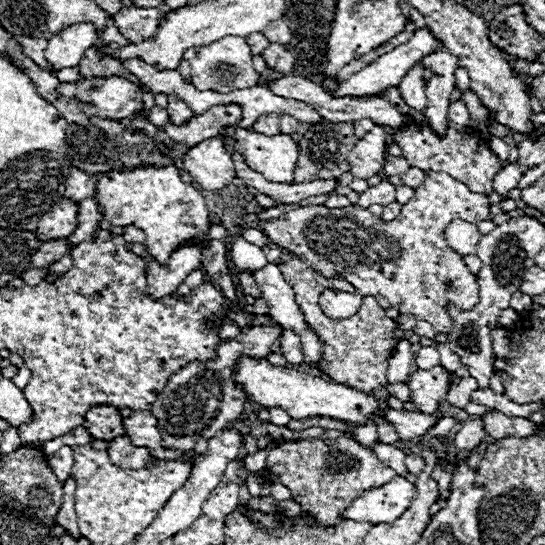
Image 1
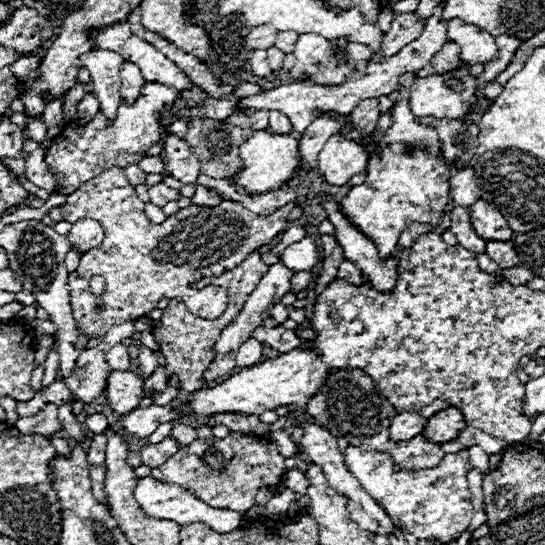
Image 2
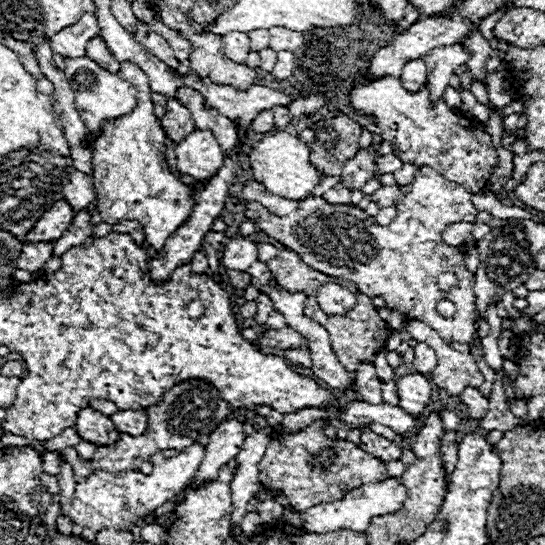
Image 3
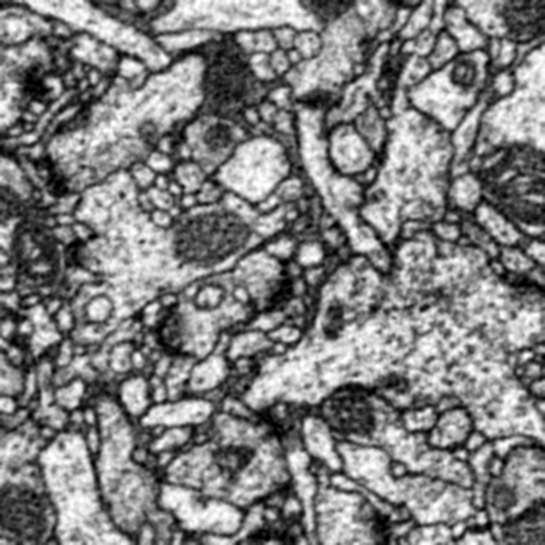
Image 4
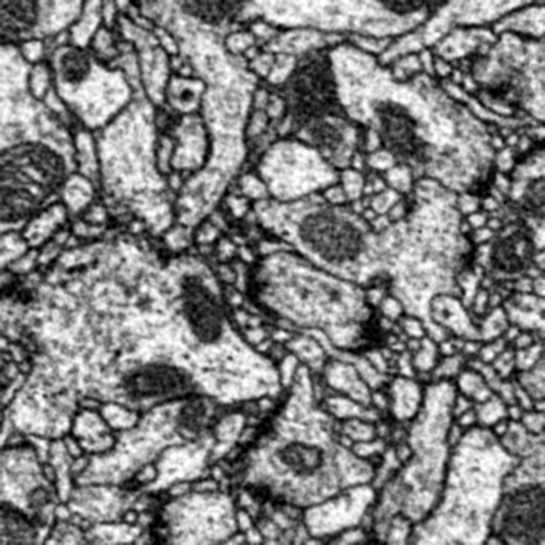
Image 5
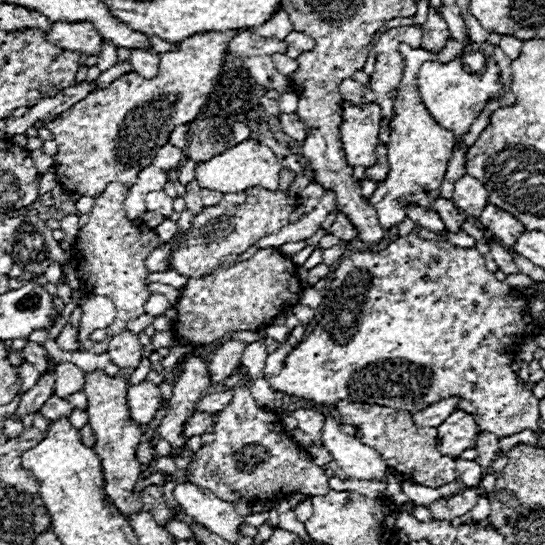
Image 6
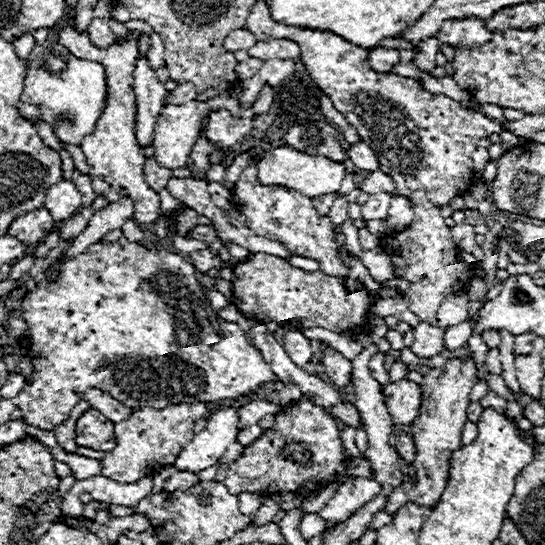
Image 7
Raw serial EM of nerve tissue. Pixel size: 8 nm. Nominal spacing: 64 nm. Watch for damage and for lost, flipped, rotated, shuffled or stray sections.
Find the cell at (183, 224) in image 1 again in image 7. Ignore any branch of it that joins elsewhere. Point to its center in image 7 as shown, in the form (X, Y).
(116, 162)

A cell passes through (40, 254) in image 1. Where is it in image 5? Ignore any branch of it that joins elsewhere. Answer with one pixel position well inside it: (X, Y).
(25, 265)

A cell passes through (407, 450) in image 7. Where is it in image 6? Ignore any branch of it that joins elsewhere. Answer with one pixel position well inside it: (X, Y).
(143, 451)

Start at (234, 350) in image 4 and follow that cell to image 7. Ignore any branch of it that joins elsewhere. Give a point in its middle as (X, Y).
(339, 369)

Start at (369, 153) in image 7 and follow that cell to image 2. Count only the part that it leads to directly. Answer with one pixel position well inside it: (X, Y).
(153, 165)

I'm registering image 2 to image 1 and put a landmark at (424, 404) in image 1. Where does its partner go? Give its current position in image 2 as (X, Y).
(120, 404)

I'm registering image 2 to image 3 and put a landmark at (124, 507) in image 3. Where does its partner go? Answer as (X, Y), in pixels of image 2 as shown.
(420, 507)

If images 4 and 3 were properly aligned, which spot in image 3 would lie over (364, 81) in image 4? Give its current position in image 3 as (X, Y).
(180, 81)

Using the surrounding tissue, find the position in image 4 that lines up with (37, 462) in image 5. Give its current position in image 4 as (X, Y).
(507, 462)

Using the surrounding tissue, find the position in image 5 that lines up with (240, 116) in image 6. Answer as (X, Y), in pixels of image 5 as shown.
(304, 116)

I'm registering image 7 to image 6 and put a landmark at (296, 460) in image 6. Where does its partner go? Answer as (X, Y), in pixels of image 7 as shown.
(258, 457)

